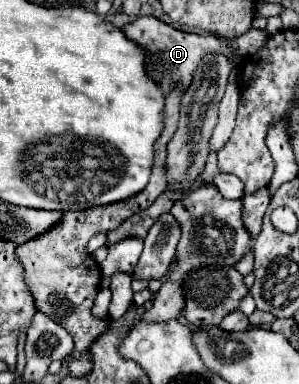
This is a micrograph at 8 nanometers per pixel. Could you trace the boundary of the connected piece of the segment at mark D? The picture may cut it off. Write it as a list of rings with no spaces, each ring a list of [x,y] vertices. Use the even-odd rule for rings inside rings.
[[[141,16],[135,22],[127,24],[125,34],[131,40],[137,40],[137,44],[141,44],[143,48],[147,48],[147,66],[149,66],[149,74],[153,76],[153,80],[163,88],[165,94],[169,94],[177,82],[181,82],[183,86],[189,86],[197,66],[201,64],[201,60],[205,58],[205,54],[223,54],[229,57],[230,54],[241,59],[249,54],[254,54],[265,45],[269,34],[267,30],[255,30],[251,28],[249,32],[233,38],[231,42],[225,43],[223,38],[217,38],[215,34],[189,34],[189,32],[181,32],[153,16]]]

